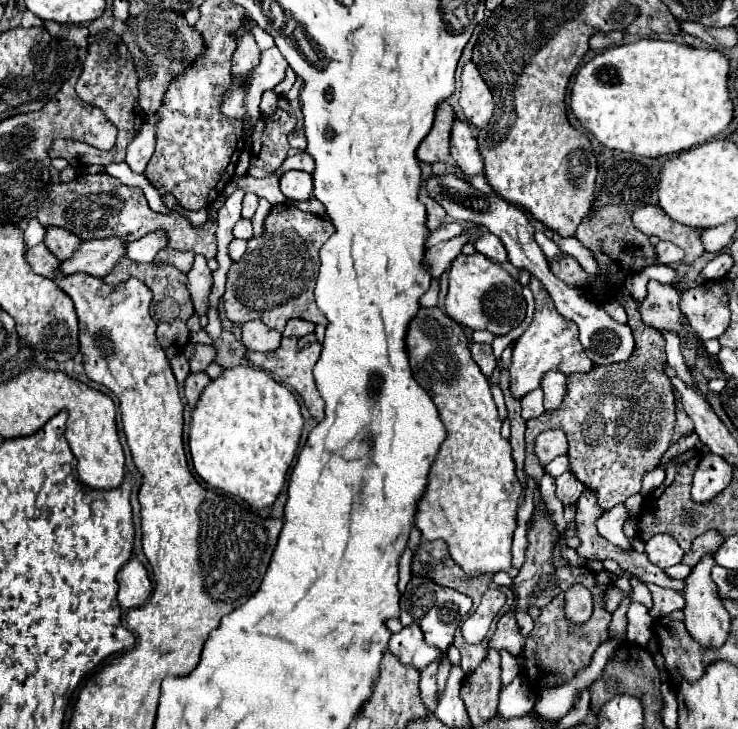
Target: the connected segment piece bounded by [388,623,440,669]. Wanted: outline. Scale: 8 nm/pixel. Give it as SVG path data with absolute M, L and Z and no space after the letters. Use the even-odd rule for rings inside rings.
M412 623L404 627L400 633L392 635L388 649L404 663L412 665L416 669L424 669L428 663L440 657L438 647L430 647L424 643L424 635L420 631L420 625Z

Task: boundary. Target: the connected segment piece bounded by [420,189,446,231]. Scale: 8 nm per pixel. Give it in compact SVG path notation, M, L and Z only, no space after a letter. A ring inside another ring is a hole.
M420 191L420 201L426 205L426 211L428 211L428 227L434 231L434 229L440 229L444 223L446 223L446 211L444 207L440 207L440 203L436 203L428 191Z

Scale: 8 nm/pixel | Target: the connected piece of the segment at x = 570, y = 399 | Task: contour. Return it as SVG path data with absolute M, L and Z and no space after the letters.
M626 287L618 301L628 313L628 325L634 331L636 351L632 359L614 365L594 365L588 373L568 377L568 395L554 413L542 413L540 421L568 435L568 457L572 473L598 495L602 509L624 503L642 487L642 477L656 469L668 451L676 423L676 391L660 367L666 361L666 339L640 319L638 303Z

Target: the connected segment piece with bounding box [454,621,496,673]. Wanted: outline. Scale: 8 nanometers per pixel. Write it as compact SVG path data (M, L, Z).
M496 621L492 623L492 627L490 627L486 639L480 641L480 643L476 643L476 645L468 645L468 643L464 641L462 633L456 631L456 635L454 635L454 645L456 645L456 647L460 649L460 653L462 653L462 663L460 663L460 667L462 667L464 673L474 671L476 665L484 659L484 655L488 653L488 637L494 633L494 629L496 629Z

